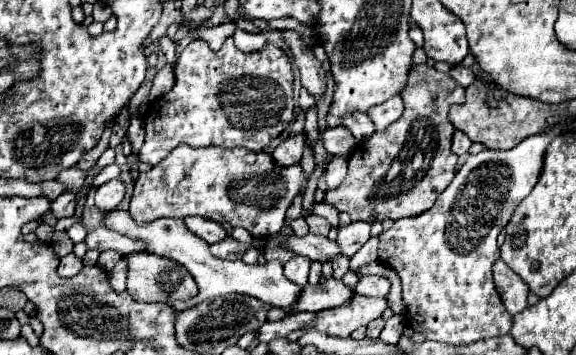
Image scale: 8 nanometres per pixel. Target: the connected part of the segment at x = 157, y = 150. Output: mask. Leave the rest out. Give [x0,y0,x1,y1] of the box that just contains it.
[139,36,293,164]

